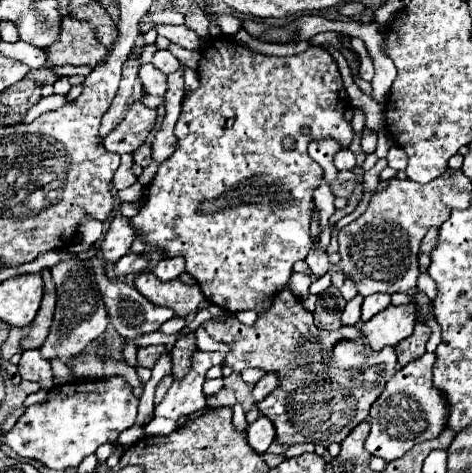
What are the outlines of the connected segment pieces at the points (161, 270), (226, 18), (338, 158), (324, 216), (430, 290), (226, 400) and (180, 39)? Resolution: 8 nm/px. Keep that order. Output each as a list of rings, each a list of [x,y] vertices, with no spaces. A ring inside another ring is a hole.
[[[165,257],[157,263],[157,267],[153,269],[153,273],[161,279],[161,281],[171,281],[175,277],[179,277],[181,273],[185,273],[185,259],[183,257]]]
[[[219,15],[217,23],[219,23],[223,35],[235,35],[241,29],[241,21],[233,15]]]
[[[341,149],[341,151],[335,155],[333,163],[335,163],[335,167],[337,167],[339,171],[343,171],[343,169],[353,169],[353,167],[355,167],[355,155],[353,155],[349,149]]]
[[[323,179],[323,181],[321,181],[321,185],[319,185],[319,189],[315,191],[315,205],[317,205],[319,213],[321,213],[321,229],[325,229],[325,227],[327,227],[329,217],[335,213],[333,201],[335,201],[335,195],[333,195],[333,191],[331,191],[329,183]]]
[[[421,273],[421,275],[419,275],[417,287],[419,287],[419,291],[423,291],[429,299],[435,299],[435,295],[437,295],[437,287],[435,287],[433,279],[431,279],[427,273]]]
[[[223,387],[217,393],[213,393],[213,395],[207,397],[207,405],[209,407],[233,407],[235,405],[235,395],[233,395],[231,389]]]
[[[157,25],[155,29],[159,31],[159,35],[167,37],[169,41],[177,43],[177,45],[183,47],[183,49],[197,49],[197,47],[199,47],[199,37],[197,37],[197,33],[191,31],[191,29],[185,27],[185,25],[179,25],[179,27],[175,27],[175,25]]]

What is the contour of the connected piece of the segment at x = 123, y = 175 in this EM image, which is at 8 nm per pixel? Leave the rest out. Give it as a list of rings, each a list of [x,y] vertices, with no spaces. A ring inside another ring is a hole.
[[[123,155],[121,157],[121,165],[119,165],[119,169],[115,171],[115,177],[113,177],[113,187],[117,191],[121,191],[121,189],[125,189],[125,187],[129,187],[129,185],[133,185],[137,181],[137,177],[131,171],[131,167],[133,167],[133,157],[131,155]]]

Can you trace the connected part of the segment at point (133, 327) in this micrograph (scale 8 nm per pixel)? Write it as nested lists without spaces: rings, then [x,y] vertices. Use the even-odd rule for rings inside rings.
[[[101,269],[95,271],[95,277],[97,277],[97,283],[99,283],[99,291],[103,295],[103,301],[105,301],[105,307],[107,307],[107,313],[111,317],[111,323],[113,327],[121,333],[121,337],[127,337],[127,339],[135,339],[135,337],[141,337],[145,333],[153,333],[153,331],[159,331],[159,327],[173,319],[175,313],[167,307],[159,307],[159,305],[153,305],[151,301],[147,301],[135,287],[123,283],[123,281],[109,281],[105,277],[105,273]]]

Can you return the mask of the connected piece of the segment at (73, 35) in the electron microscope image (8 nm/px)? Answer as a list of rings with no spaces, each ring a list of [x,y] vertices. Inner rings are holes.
[[[63,17],[63,29],[59,35],[59,43],[47,49],[49,65],[87,65],[95,67],[107,55],[107,47],[103,47],[93,27],[87,21],[77,21],[73,17]]]

